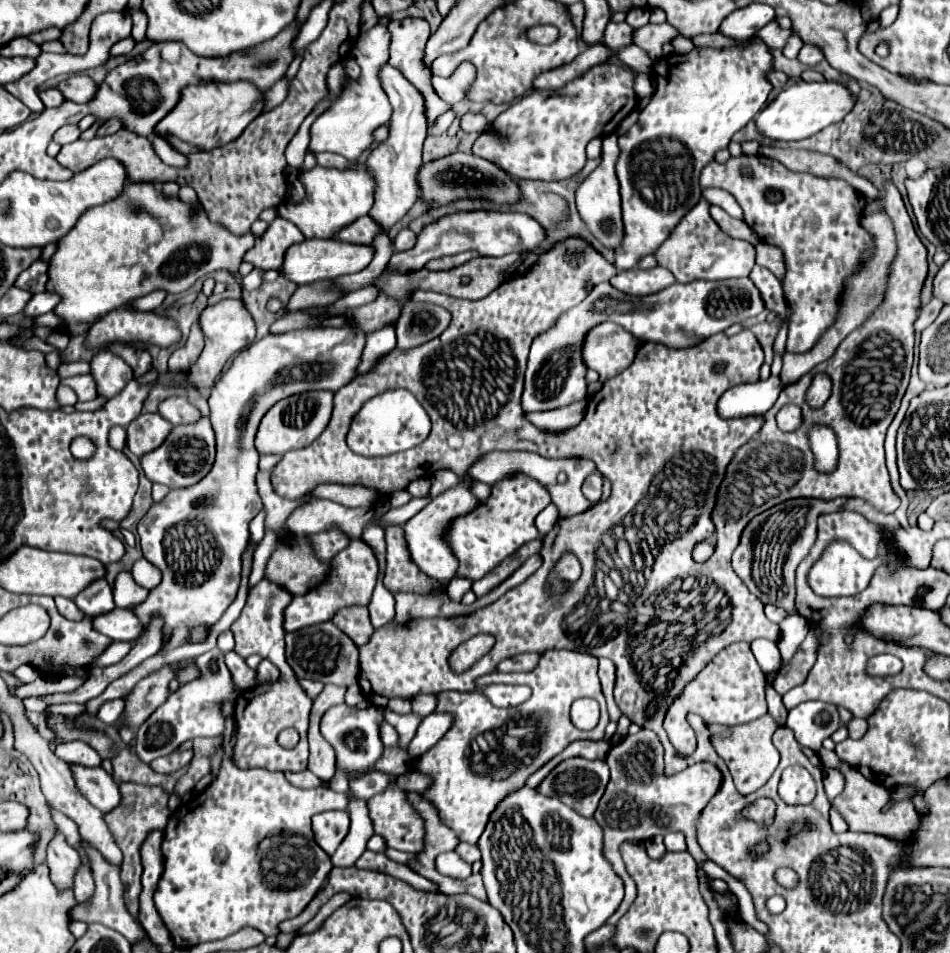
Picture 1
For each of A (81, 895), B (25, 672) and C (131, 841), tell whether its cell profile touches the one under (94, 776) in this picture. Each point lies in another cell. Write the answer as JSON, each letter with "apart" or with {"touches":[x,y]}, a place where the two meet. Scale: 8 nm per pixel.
{"A":"apart","B":"apart","C":{"touches":[119,801]}}

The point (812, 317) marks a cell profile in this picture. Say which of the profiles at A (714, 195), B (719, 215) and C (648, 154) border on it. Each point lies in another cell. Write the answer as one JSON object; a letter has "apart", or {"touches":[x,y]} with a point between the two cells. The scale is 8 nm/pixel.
{"A":{"touches":[731,194]},"B":{"touches":[753,230]},"C":{"touches":[700,174]}}

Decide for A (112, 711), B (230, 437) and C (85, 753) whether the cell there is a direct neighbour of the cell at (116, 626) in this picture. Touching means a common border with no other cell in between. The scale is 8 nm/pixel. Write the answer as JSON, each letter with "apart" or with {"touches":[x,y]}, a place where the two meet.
{"A":"apart","B":{"touches":[139,619]},"C":"apart"}

